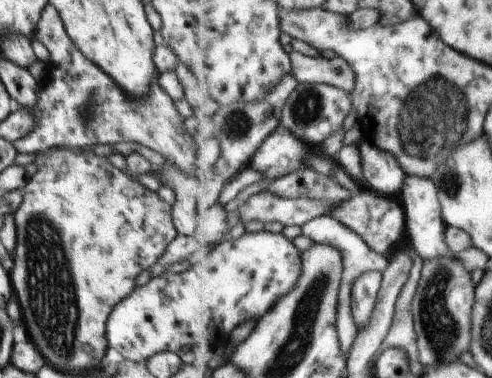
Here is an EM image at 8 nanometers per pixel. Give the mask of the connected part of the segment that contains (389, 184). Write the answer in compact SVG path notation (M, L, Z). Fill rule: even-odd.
M365 138L359 146L364 158L364 176L369 188L387 197L401 199L408 178L406 170L396 156L374 146Z

